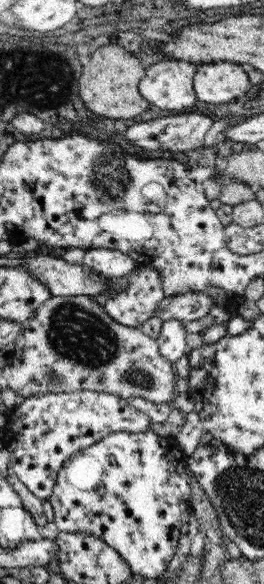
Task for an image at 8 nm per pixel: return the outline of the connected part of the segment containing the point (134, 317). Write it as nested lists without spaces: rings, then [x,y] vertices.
[[[139,266],[138,274],[131,277],[128,287],[106,300],[102,308],[116,323],[140,328],[156,315],[164,297],[157,269]]]

